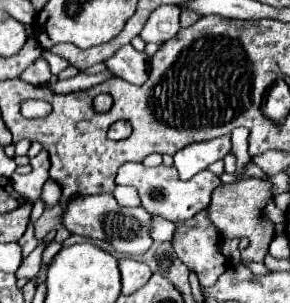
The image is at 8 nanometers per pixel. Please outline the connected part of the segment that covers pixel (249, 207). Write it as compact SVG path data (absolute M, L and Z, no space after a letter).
M242 179L240 183L230 183L230 185L220 185L212 193L212 203L210 203L210 219L218 227L222 237L248 237L250 245L242 251L242 261L262 261L266 255L266 249L270 241L274 239L274 225L268 221L264 213L264 205L270 199L270 183L262 179Z

